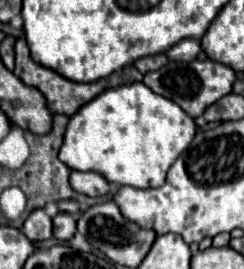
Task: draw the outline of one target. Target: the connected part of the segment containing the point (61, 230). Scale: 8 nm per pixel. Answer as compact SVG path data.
M58 213L54 219L54 237L58 241L70 241L76 233L76 219L70 213Z

